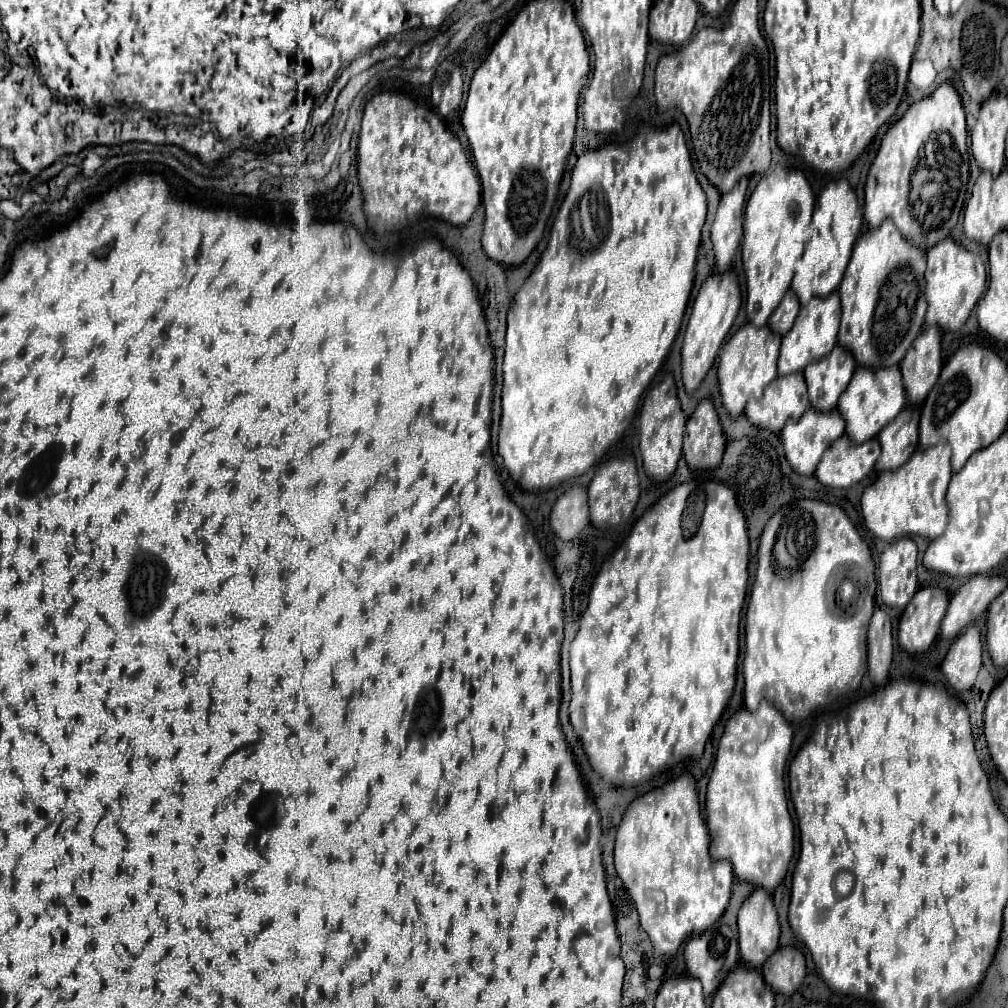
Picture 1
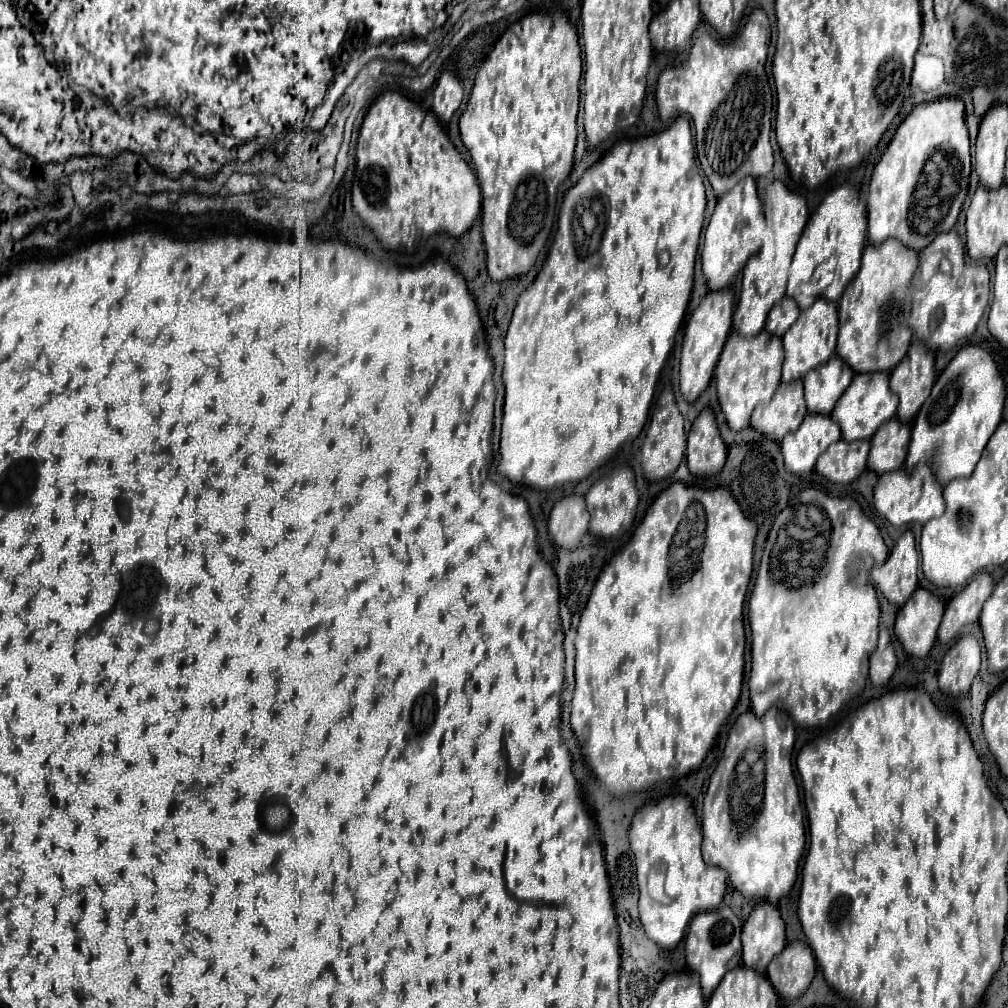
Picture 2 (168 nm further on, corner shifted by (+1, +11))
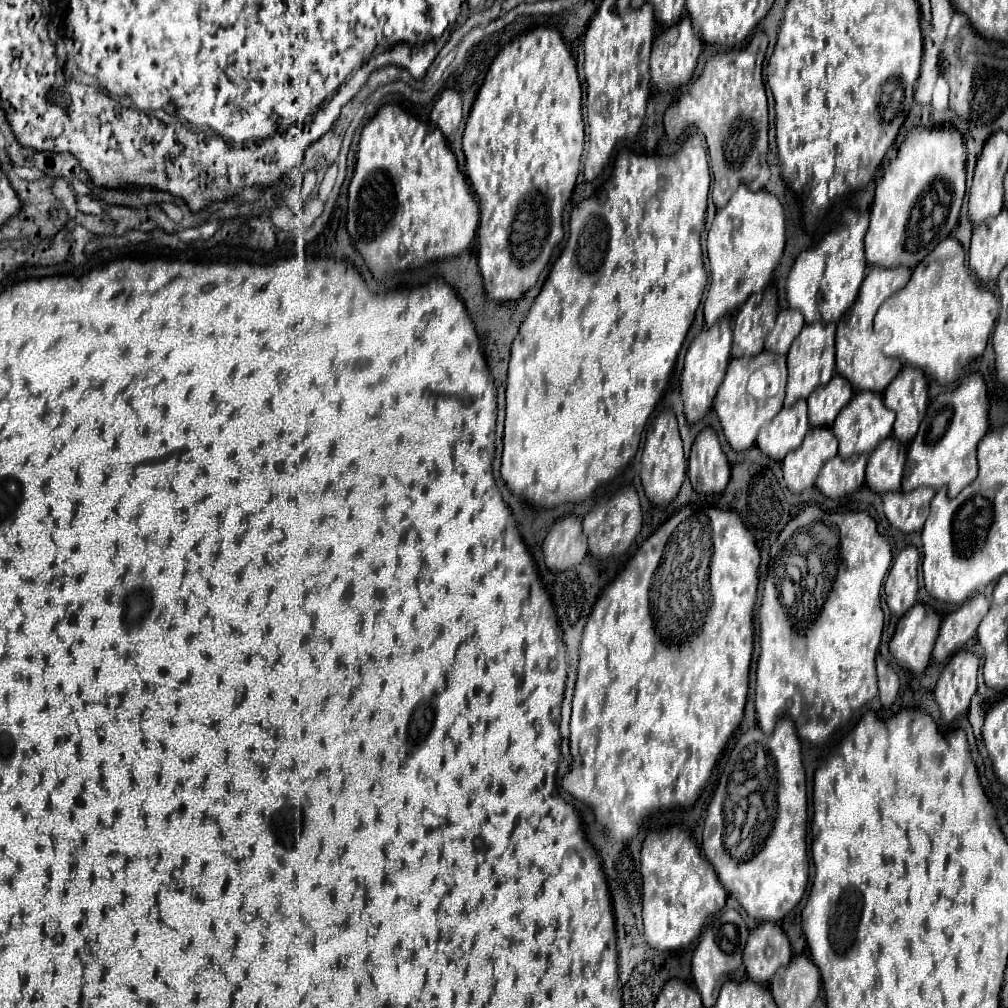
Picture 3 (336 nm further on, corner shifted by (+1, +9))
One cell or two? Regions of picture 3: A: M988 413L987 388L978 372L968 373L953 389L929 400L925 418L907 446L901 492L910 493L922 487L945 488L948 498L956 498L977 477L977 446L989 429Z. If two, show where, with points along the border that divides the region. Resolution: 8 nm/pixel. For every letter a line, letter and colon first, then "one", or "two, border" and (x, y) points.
A: one

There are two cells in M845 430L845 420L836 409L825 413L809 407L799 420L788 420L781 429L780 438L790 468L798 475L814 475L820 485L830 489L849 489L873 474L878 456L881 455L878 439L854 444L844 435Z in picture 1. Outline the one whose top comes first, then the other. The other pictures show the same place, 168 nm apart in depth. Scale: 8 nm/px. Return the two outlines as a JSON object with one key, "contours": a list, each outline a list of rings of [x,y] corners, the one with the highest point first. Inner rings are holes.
{"contours":[[[[809,407],[799,420],[788,420],[785,427],[781,429],[780,438],[790,468],[793,468],[798,475],[814,475],[817,463],[821,461],[824,453],[830,450],[830,445],[844,435],[845,430],[845,420],[836,409],[825,413]]],[[[846,435],[840,436],[817,463],[814,477],[830,489],[849,489],[873,474],[881,446],[878,439],[854,444]]]]}

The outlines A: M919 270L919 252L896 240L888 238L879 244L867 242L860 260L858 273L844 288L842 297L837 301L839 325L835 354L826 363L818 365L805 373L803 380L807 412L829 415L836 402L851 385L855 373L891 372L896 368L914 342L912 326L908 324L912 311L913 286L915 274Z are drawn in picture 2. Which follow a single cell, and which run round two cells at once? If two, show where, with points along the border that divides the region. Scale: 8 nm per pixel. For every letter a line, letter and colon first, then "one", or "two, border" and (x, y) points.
A: two, border (834, 354), (843, 359), (855, 372)

